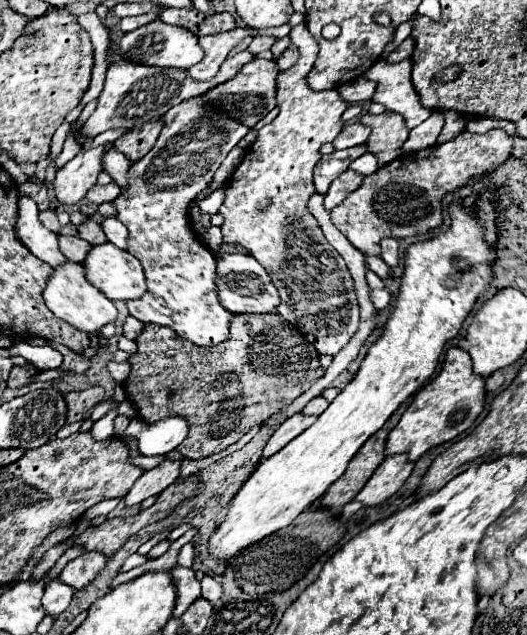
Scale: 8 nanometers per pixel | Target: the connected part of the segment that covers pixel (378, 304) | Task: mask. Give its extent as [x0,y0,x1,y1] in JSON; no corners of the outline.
[371,287,391,309]

